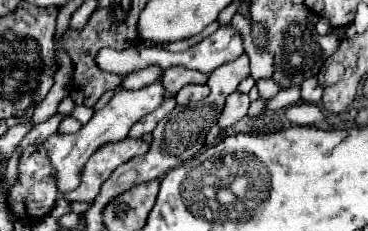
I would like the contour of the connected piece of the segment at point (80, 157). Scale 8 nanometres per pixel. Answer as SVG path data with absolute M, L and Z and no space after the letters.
M161 80L141 88L141 90L119 90L115 92L115 96L109 100L109 104L101 110L97 110L93 114L93 118L75 134L63 134L63 132L55 132L51 138L45 140L45 148L49 154L49 160L55 168L55 184L59 190L59 196L63 196L65 192L77 190L81 184L81 170L87 164L87 160L91 158L91 154L107 144L107 142L117 142L127 138L127 132L131 130L131 126L141 120L145 114L157 110L157 106L165 100L165 88L161 84Z

